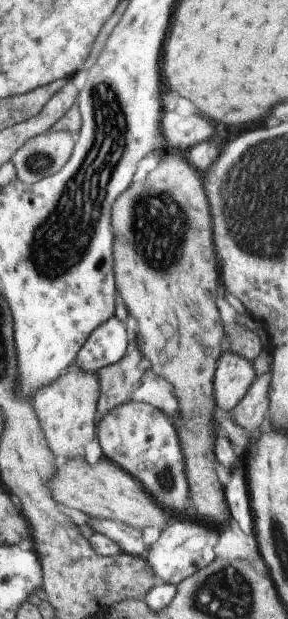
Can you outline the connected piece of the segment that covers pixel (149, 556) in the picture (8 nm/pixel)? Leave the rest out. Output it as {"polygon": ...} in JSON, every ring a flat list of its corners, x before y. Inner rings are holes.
{"polygon":[[181,516,161,531,158,540,149,546,145,558,163,583,178,585,215,560,215,544,221,538,221,531,217,526,196,517,185,519]]}

